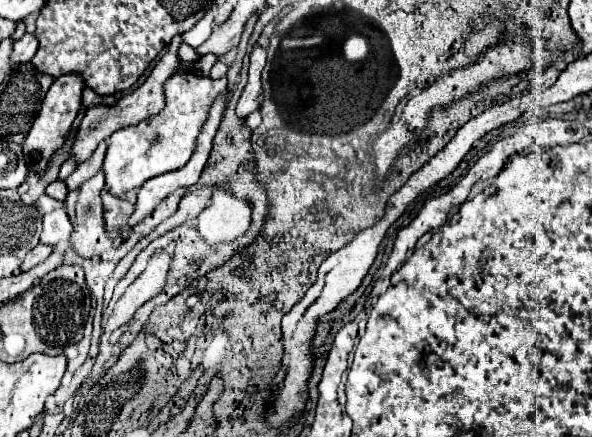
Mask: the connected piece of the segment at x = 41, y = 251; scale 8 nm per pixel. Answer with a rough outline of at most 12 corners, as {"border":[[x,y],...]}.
{"border":[[39,243],[33,247],[25,261],[21,271],[29,271],[31,267],[45,261],[53,247]]}

